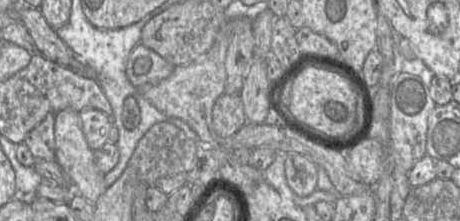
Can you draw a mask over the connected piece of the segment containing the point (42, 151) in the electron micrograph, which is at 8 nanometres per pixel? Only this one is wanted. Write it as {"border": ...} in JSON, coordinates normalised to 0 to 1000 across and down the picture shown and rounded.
{"border":[[[107,511],[52,624],[54,647],[76,719],[120,724],[120,516]]]}

